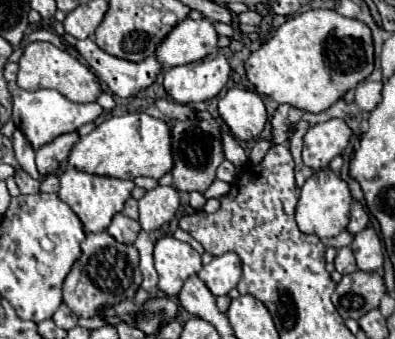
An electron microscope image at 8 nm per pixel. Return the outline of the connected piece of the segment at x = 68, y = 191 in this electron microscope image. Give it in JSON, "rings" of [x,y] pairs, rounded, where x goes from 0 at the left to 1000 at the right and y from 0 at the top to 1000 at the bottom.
{"rings":[[[170,496],[154,519],[154,560],[149,560],[149,584],[159,596],[170,596],[185,625],[200,637],[200,649],[210,655],[220,684],[251,690],[261,678],[271,678],[271,667],[281,661],[286,637],[296,625],[311,619],[322,584],[332,578],[332,560],[342,555],[342,543],[332,531],[306,531],[306,525],[276,525],[276,519],[246,519],[246,513],[225,513],[210,507],[200,496]]]}

